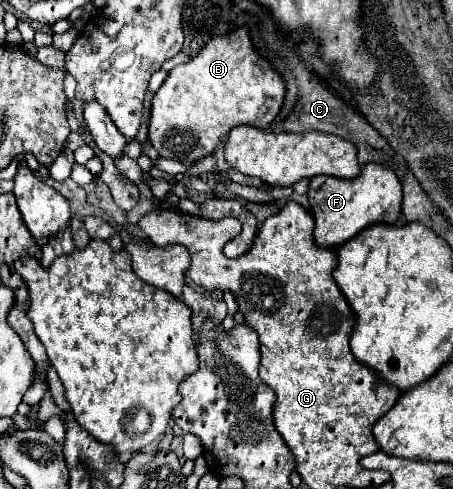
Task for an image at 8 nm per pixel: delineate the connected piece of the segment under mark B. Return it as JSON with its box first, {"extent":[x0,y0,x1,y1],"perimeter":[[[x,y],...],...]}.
{"extent":[150,26,286,164],"perimeter":[[[240,26],[228,34],[214,36],[190,62],[176,66],[162,88],[156,92],[152,100],[152,116],[150,116],[150,142],[160,152],[162,158],[180,160],[184,164],[194,164],[196,160],[212,154],[216,144],[228,136],[234,126],[252,124],[258,128],[266,128],[278,114],[284,104],[286,84],[276,68],[262,58],[254,42],[250,38],[250,30]]]}

